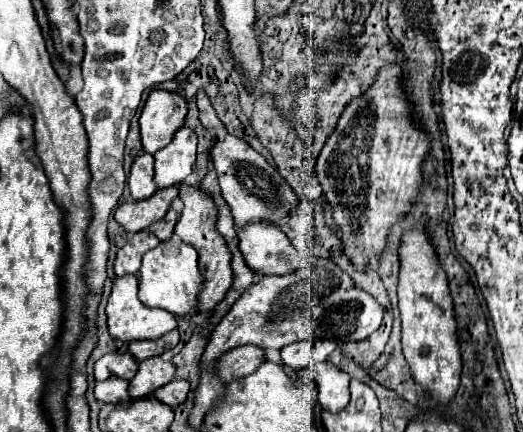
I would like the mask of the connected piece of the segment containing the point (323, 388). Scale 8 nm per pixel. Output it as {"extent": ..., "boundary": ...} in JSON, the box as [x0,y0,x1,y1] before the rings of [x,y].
{"extent":[314,363,350,413],"boundary":[[[320,363],[318,367],[314,367],[314,371],[316,371],[318,403],[330,413],[342,411],[350,401],[350,393],[348,393],[350,375],[336,369],[332,363]]]}

